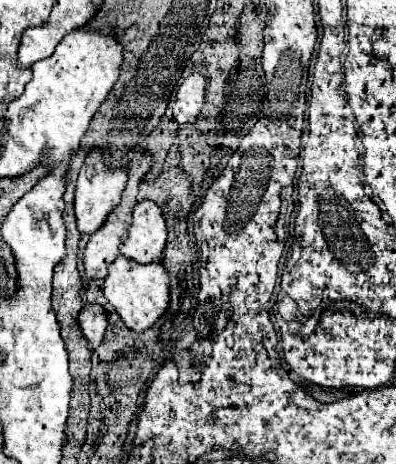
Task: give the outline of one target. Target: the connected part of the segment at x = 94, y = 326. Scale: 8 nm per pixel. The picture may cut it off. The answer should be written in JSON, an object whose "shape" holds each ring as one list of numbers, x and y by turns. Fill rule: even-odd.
{"shape":[[88,305,88,307,84,307,82,313,80,313,80,327,82,327,84,337,90,343,90,349,94,351,100,345,102,335,104,335,104,331,108,327,106,311,102,309,102,305]]}

